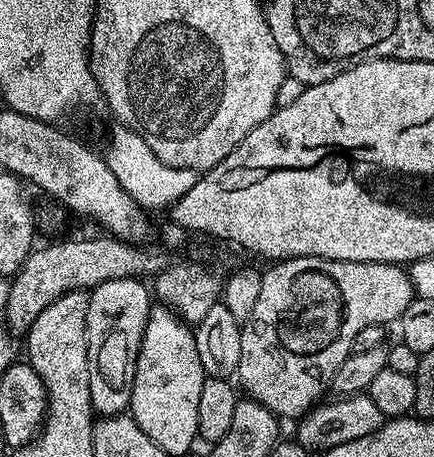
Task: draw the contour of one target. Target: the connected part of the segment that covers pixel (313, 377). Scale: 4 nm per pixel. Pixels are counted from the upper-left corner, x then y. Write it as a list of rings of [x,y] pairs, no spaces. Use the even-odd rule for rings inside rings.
[[[287,258],[274,261],[270,266],[273,267],[269,271],[266,269],[261,275],[263,285],[259,287],[255,309],[251,311],[251,316],[243,323],[241,328],[243,349],[239,352],[239,368],[235,378],[240,389],[248,397],[254,398],[259,404],[263,404],[263,408],[267,408],[272,414],[277,415],[278,419],[294,418],[294,420],[297,420],[314,409],[315,404],[320,403],[317,401],[324,396],[325,389],[327,391],[330,389],[335,372],[341,367],[343,360],[347,360],[349,355],[353,353],[355,336],[359,336],[359,332],[363,332],[363,328],[368,326],[385,326],[390,324],[389,322],[396,323],[400,319],[401,313],[407,308],[407,304],[413,302],[415,291],[409,279],[408,269],[404,265],[392,262],[344,262],[330,258]]]

